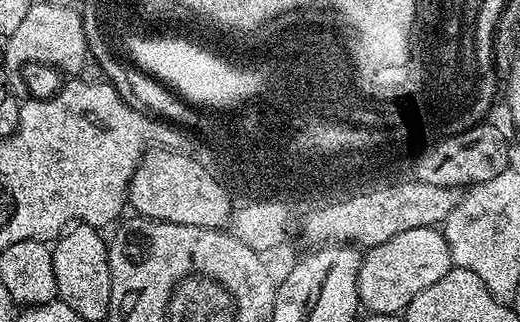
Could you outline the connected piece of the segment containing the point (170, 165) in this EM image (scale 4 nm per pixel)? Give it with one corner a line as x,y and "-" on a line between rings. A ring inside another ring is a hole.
170,150
147,151
134,171
127,192
129,205
137,215
151,220
176,222
178,225
225,227
234,209
225,192
214,184
205,169
199,167
197,157

